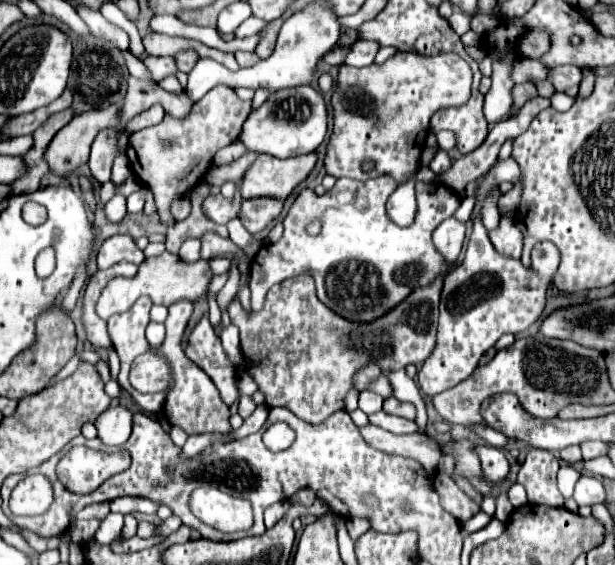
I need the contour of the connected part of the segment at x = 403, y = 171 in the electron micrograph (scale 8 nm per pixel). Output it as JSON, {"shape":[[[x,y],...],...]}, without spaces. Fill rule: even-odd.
{"shape":[[[398,51],[394,57],[386,59],[380,65],[368,65],[362,69],[340,65],[338,77],[332,89],[332,109],[334,109],[334,131],[326,145],[324,167],[332,177],[350,177],[358,181],[390,175],[398,185],[406,183],[416,175],[420,169],[420,155],[426,143],[430,117],[442,107],[462,105],[470,97],[470,83],[472,71],[464,59],[458,55],[436,55],[436,57],[422,57],[416,53],[402,53]],[[372,159],[376,169],[372,173],[364,173],[360,169],[362,161]]]}

